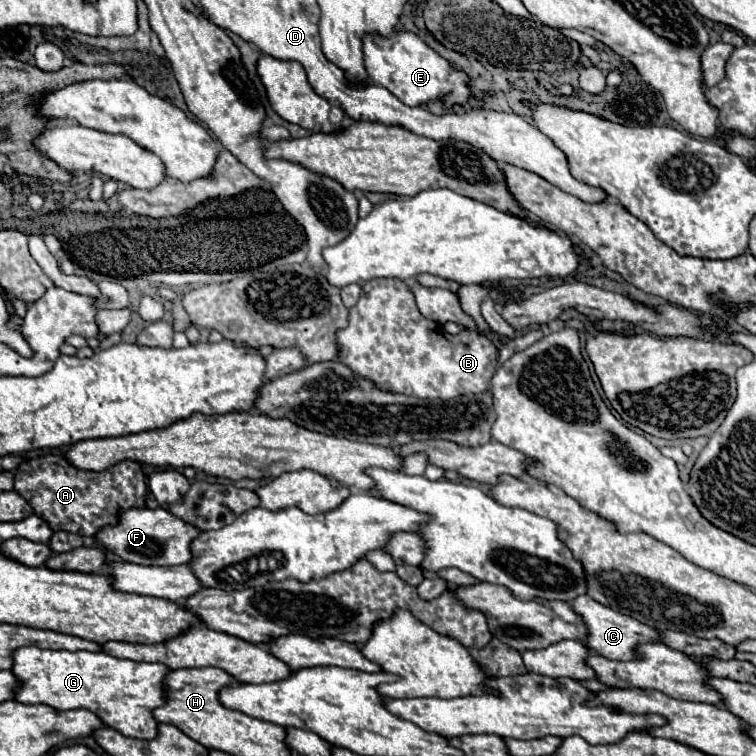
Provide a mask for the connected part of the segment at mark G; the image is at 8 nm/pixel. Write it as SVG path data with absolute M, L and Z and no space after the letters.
M21 647L13 655L11 671L23 681L15 697L21 703L43 703L59 711L89 709L101 717L107 727L127 737L157 737L159 723L153 719L153 709L165 705L165 675L171 671L163 663L135 663L91 651L69 653L41 647Z

